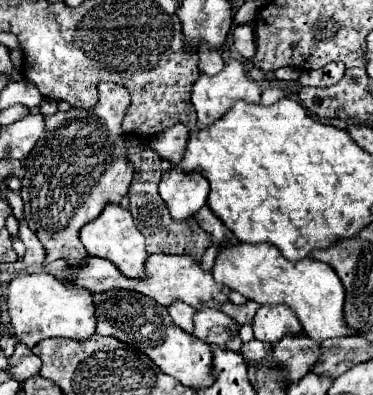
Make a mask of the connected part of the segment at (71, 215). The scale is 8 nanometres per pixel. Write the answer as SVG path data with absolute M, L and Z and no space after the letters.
M100 82L98 84L98 102L94 108L70 108L68 112L56 112L52 116L44 118L46 132L36 142L34 150L24 160L24 178L22 178L22 200L24 200L24 212L30 226L42 228L30 228L38 240L44 244L48 256L46 262L54 262L58 258L68 260L68 264L80 264L88 252L80 244L78 232L84 224L94 220L104 204L112 202L118 204L122 196L126 196L134 168L128 162L128 148L126 148L126 134L122 130L122 120L130 108L130 92L116 82Z

